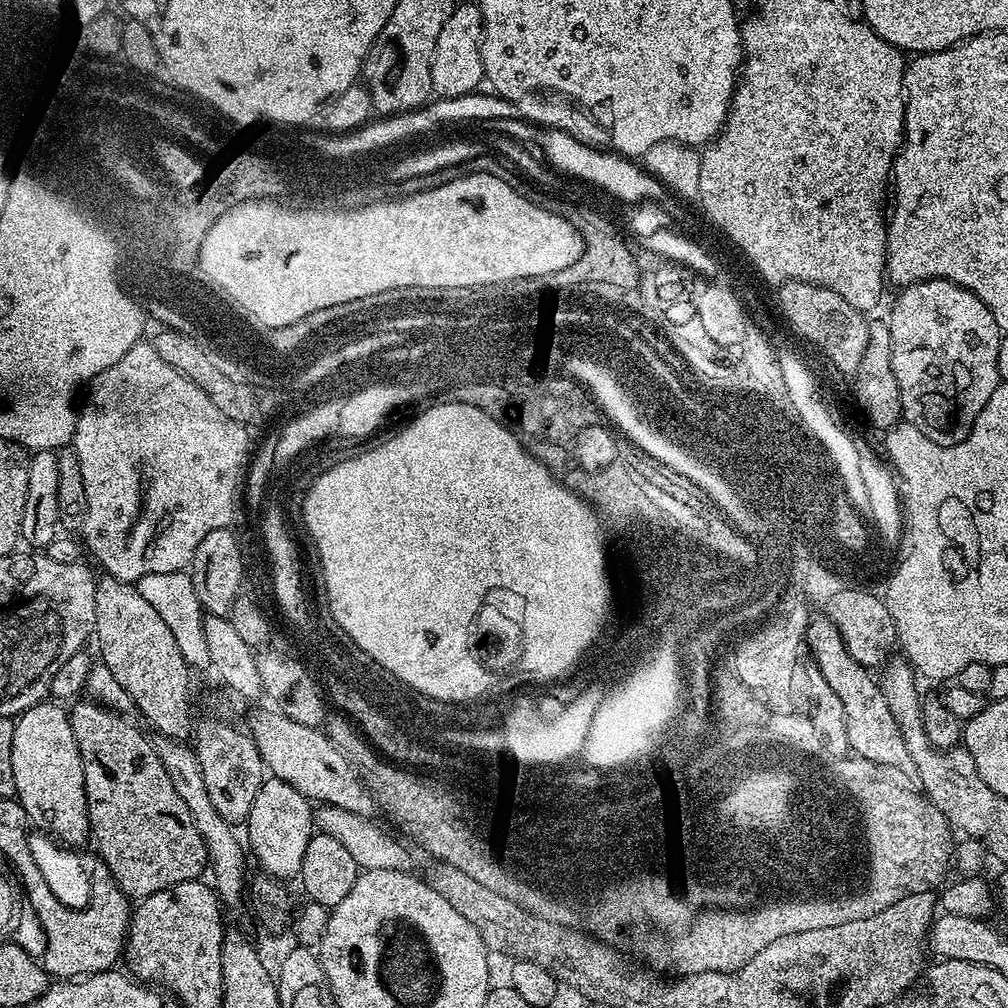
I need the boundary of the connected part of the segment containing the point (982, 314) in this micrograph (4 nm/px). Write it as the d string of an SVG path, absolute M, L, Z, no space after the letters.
M918 280L915 284L901 287L896 296L896 301L892 304L892 313L886 316L890 326L890 354L892 355L892 373L894 378L898 378L898 390L902 398L902 416L907 423L914 425L930 442L938 446L954 446L968 437L968 432L972 429L973 422L982 414L986 402L994 394L994 390L1000 385L1001 379L998 374L998 346L1002 339L1002 333L998 322L994 322L994 314L983 304L970 290L958 286L949 280Z

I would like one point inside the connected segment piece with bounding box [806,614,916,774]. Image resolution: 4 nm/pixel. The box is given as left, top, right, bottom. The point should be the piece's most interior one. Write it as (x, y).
(875, 733)

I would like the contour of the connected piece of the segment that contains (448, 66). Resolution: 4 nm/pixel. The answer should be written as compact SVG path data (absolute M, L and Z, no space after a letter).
M457 3L453 7L450 18L446 18L446 26L442 26L442 34L438 34L438 42L434 46L434 58L430 66L430 82L432 91L437 97L446 99L458 98L477 91L485 83L480 39L484 33L484 23L479 3Z

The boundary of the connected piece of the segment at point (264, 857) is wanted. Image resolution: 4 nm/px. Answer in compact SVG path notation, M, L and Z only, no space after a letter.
M275 778L265 779L254 798L254 806L250 806L246 827L247 847L251 855L252 852L256 855L257 862L264 867L261 869L267 875L285 882L291 881L291 876L292 879L299 877L302 857L314 835L314 808L307 796L303 796L286 782Z

